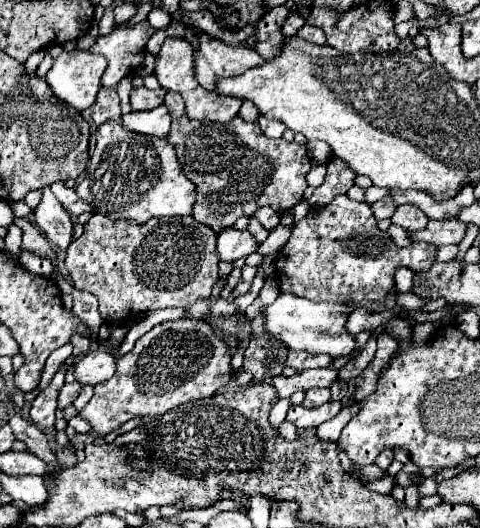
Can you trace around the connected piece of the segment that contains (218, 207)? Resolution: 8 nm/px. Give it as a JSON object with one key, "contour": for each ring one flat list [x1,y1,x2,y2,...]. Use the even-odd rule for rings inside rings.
{"contour":[[172,103,172,129,168,141,176,149,176,157,184,175,198,185,198,197,192,217,208,225,216,233,234,225,242,215,254,215,258,207,270,205,276,213,294,209,304,195,306,173,310,171,310,157,306,145,268,139,256,123,234,117,226,125,212,121,194,121,186,117,182,103]]}

